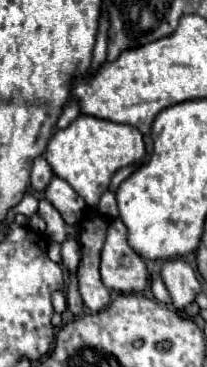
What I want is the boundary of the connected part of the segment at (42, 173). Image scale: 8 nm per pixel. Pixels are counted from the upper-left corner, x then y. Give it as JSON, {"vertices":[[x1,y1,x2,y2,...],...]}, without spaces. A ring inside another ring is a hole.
{"vertices":[[43,156,35,158,33,170,31,170,31,186,33,186,33,190,45,190,51,178,53,178,53,170,47,164,47,160]]}

